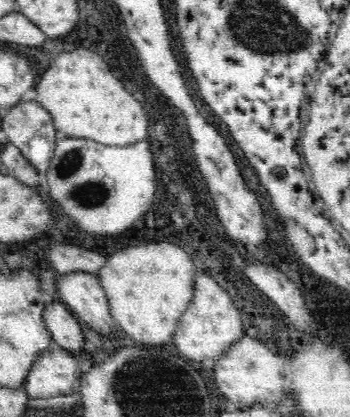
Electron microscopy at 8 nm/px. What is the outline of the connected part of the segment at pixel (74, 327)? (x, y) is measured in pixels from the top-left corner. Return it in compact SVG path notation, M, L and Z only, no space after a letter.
M49 303L45 308L45 323L53 333L55 342L62 348L73 354L84 352L85 334L81 329L81 323L65 303Z

